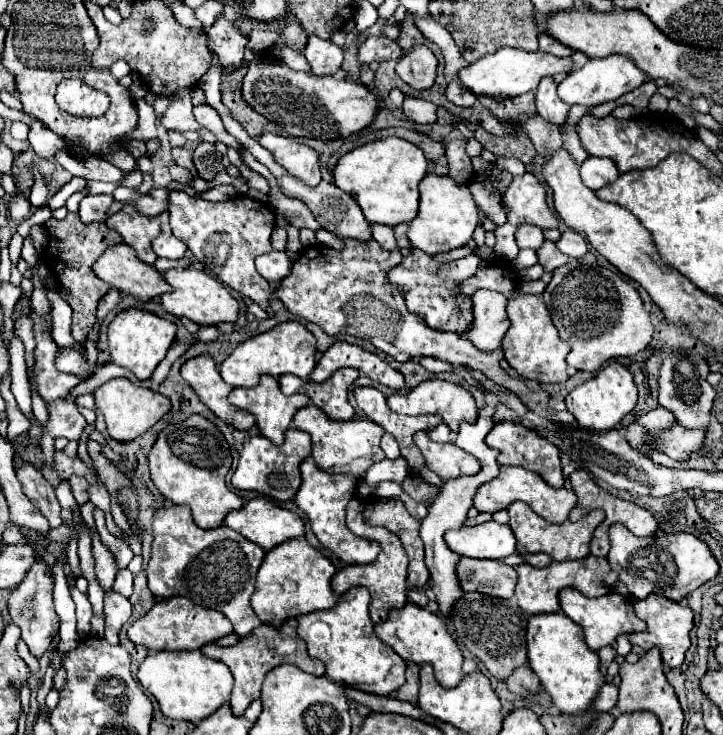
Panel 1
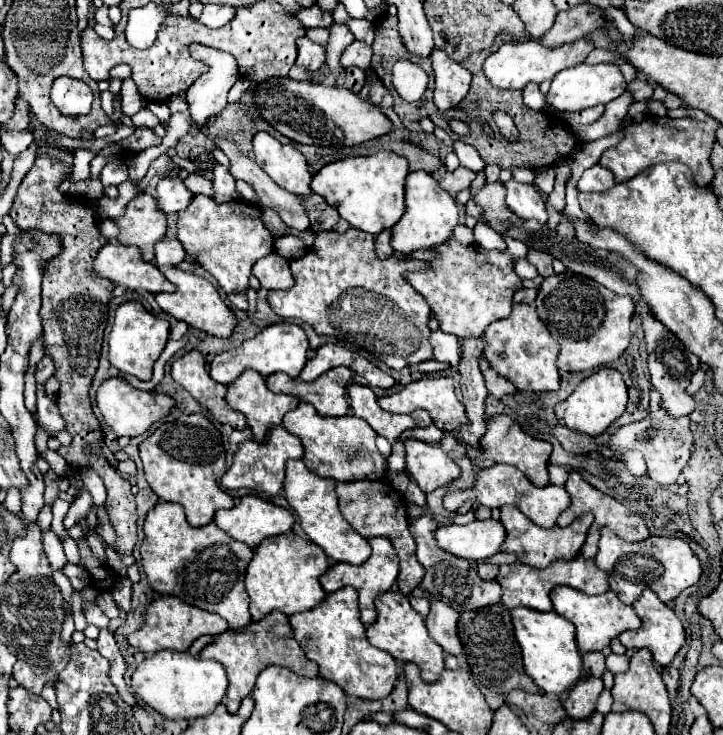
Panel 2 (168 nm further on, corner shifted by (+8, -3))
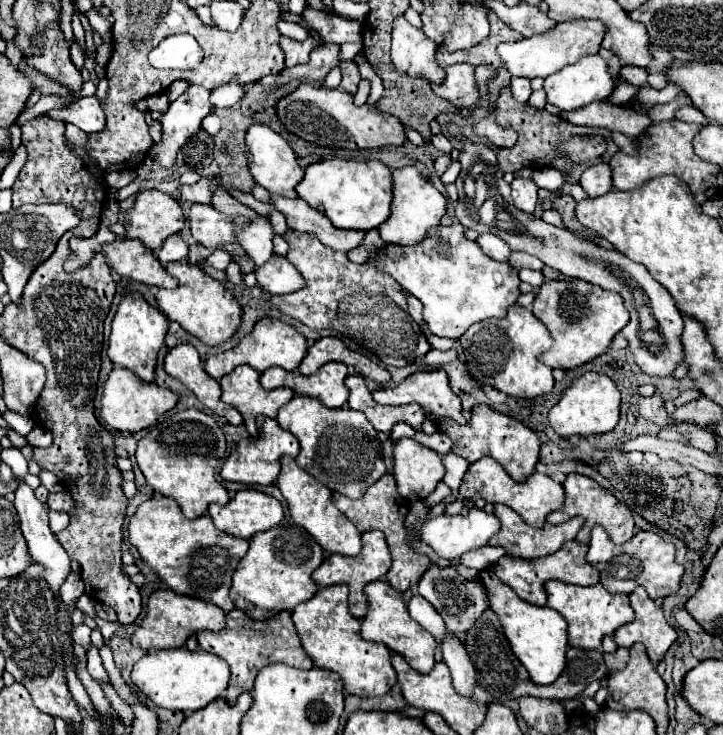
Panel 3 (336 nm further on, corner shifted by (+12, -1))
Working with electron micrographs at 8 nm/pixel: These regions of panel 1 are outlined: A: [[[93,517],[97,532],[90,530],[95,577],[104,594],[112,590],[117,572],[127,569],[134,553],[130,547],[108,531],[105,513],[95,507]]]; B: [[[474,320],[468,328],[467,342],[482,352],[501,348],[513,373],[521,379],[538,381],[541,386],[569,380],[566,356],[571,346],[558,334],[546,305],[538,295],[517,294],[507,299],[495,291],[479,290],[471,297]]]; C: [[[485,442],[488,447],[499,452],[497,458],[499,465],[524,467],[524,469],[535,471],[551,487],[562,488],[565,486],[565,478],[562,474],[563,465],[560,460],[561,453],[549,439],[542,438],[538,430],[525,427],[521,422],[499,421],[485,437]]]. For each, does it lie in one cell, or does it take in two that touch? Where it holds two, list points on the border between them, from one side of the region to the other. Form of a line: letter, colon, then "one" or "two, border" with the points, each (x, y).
A: two, border (97, 532), (99, 539), (113, 554), (117, 571)
B: two, border (509, 300), (505, 308), (509, 326), (500, 341), (501, 347)
C: one

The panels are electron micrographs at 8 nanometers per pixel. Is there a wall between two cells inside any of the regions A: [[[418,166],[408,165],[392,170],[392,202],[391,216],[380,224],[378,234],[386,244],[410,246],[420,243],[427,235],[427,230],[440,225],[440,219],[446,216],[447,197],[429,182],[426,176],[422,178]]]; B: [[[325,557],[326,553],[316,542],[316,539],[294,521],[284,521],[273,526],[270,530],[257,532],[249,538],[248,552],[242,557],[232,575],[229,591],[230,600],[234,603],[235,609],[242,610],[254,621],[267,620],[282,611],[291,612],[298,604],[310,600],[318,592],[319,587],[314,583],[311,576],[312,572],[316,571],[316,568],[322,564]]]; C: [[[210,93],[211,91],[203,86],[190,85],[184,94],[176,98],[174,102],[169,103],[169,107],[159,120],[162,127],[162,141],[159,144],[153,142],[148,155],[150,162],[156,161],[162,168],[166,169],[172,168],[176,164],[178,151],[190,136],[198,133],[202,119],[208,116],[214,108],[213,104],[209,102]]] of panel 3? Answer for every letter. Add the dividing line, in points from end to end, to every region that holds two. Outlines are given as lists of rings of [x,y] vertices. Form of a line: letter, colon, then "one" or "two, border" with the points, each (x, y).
A: one
B: one
C: one

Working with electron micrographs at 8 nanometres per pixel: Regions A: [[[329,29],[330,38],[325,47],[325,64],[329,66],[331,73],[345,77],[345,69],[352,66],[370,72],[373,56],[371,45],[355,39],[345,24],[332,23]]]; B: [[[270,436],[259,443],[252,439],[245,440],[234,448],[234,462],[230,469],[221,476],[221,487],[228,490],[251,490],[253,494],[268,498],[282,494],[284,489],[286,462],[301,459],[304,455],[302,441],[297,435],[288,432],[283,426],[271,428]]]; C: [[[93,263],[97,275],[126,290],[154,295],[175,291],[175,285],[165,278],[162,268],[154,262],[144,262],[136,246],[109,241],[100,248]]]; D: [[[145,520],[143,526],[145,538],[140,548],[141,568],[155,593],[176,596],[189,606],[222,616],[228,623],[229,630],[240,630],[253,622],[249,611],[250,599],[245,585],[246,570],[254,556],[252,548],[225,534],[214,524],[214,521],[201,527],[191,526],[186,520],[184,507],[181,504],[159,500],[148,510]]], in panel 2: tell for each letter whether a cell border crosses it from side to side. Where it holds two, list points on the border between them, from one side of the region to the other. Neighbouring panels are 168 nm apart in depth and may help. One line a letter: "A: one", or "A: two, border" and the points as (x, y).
A: two, border (355, 39), (340, 54), (339, 63), (345, 68)
B: one
C: one
D: one

